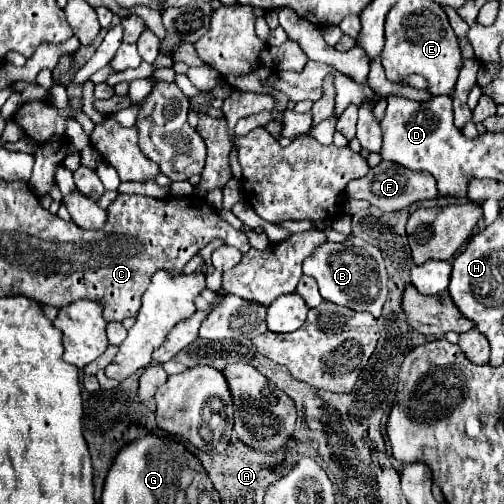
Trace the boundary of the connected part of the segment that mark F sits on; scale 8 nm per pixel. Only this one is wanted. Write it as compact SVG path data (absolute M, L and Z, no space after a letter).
M384 160L378 166L370 168L370 172L364 178L352 180L346 186L348 198L364 198L382 212L396 212L400 208L408 208L412 202L432 200L436 198L436 194L438 194L436 180L430 174L424 174L422 170L420 172L404 170L402 166L396 166L396 162L384 162Z

